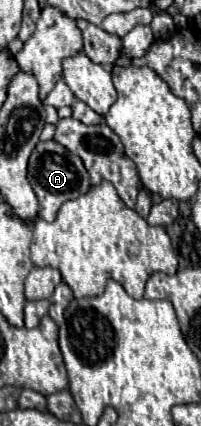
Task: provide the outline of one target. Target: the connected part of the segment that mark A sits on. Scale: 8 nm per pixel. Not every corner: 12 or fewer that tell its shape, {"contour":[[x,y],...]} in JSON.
{"contour":[[40,141],[28,181],[40,217],[90,189],[82,159],[56,141]]}

